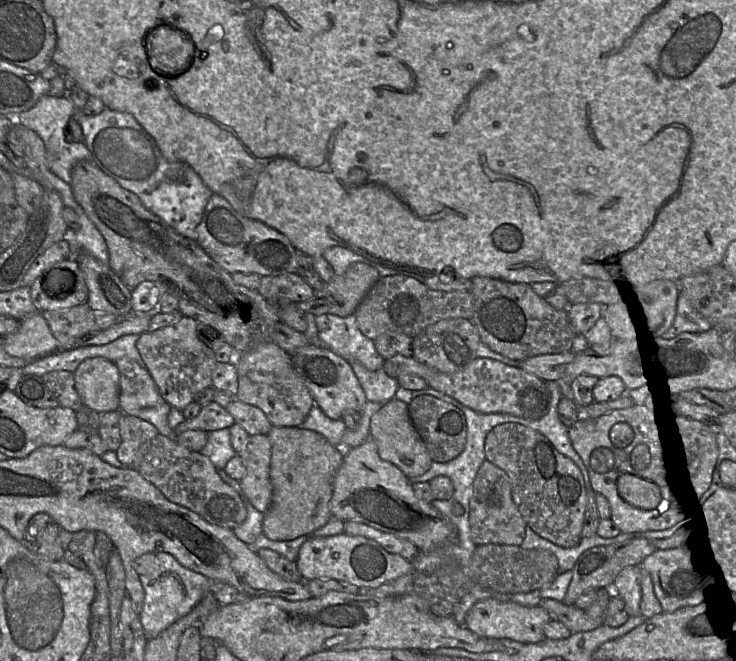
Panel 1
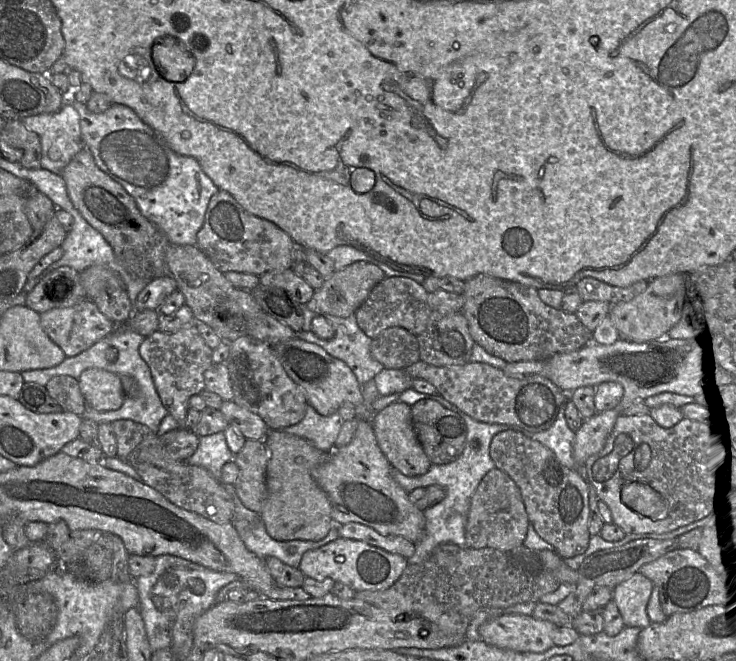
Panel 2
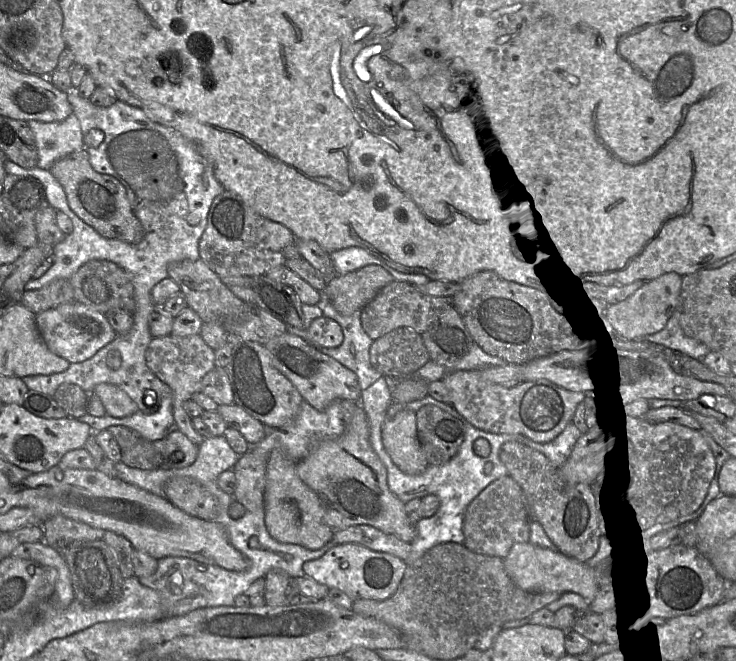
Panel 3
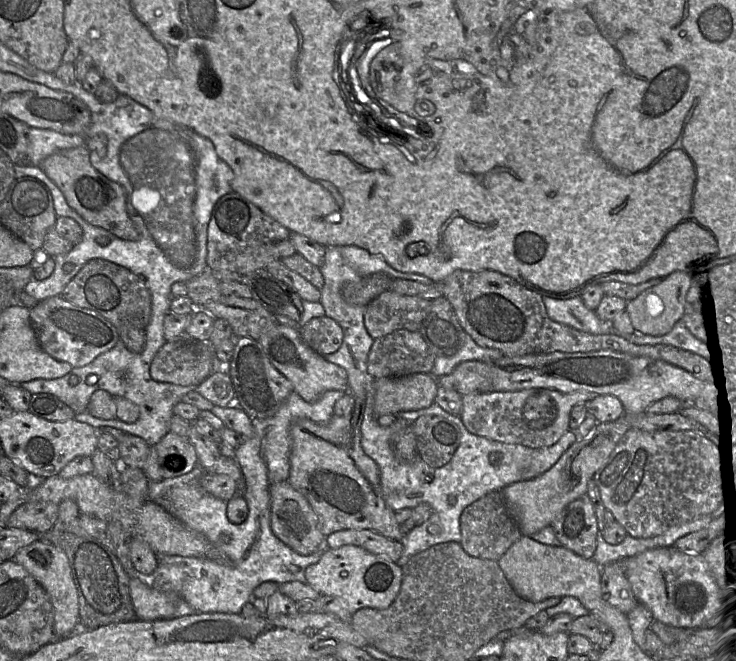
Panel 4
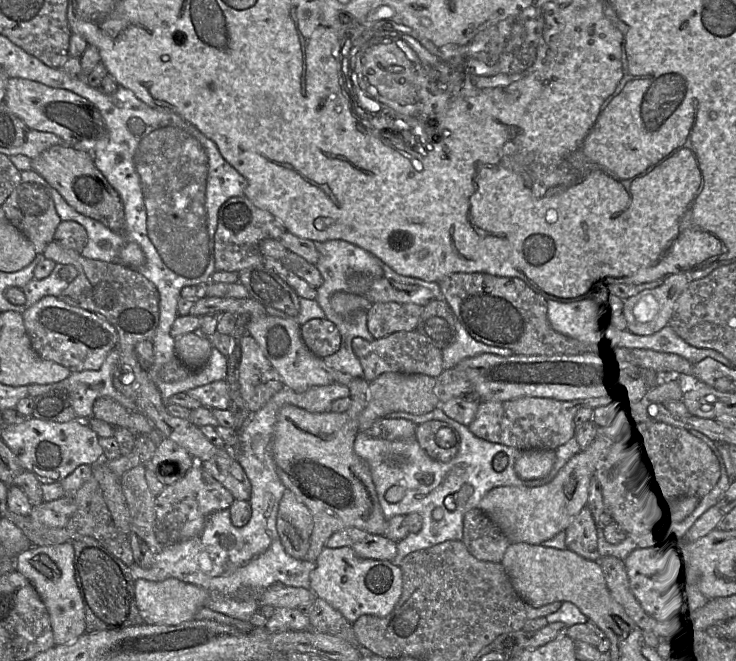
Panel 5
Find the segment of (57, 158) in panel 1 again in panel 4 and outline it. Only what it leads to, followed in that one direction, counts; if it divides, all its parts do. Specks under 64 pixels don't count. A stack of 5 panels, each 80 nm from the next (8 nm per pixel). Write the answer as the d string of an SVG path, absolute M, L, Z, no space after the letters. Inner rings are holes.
M30 128L28 159L30 165L39 166L51 154L85 145L83 135L66 135L51 129Z

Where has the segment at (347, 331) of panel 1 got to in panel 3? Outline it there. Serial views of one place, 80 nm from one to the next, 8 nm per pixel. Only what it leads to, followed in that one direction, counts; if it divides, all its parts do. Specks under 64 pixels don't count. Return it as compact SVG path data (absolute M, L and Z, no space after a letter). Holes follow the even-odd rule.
M322 291L320 292L321 292L321 299L317 303L317 305L321 307L323 311L323 316L335 320L341 326L343 331L343 341L341 345L331 348L322 347L310 341L307 330L305 330L304 328L299 329L288 324L287 324L287 332L301 337L306 342L308 342L313 347L315 347L317 350L323 352L326 355L331 356L332 358L340 362L342 365L352 370L358 378L360 389L365 390L375 381L377 381L382 375L370 363L369 349L373 340L368 336L368 334L362 328L361 319L360 319L361 310L357 310L351 315L342 315L335 310L329 299L323 296Z

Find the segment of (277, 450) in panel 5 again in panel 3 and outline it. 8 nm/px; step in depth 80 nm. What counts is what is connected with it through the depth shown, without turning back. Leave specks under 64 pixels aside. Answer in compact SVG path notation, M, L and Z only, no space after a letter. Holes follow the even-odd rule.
M360 402L344 432L337 438L320 442L297 463L297 474L319 497L326 523L332 530L366 524L411 543L416 524L409 521L405 503L388 486L387 469L370 443L370 429Z

